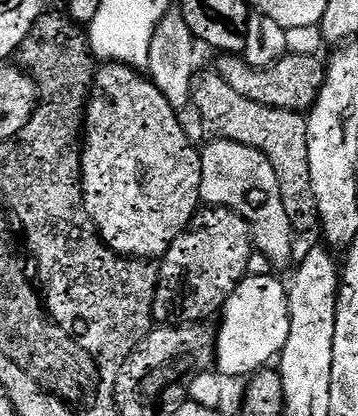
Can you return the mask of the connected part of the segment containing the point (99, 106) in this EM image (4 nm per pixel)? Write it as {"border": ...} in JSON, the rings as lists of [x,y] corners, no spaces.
{"border":[[[106,62],[97,69],[85,111],[82,188],[98,231],[112,251],[123,258],[162,258],[199,211],[202,154],[181,128],[179,113],[165,94],[149,75],[141,74],[124,63]]]}

